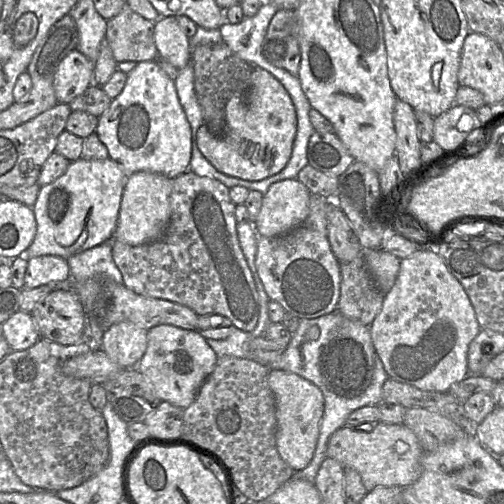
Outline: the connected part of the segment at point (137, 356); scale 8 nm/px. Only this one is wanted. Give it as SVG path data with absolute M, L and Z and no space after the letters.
M122 321L104 331L101 350L123 369L135 368L147 348L147 331Z

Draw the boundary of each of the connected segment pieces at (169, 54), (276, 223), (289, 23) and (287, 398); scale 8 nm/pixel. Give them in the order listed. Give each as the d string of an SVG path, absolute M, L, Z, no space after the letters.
M176 16L159 17L156 20L154 39L159 57L177 69L182 69L190 63L190 38L181 29Z
M298 179L272 184L254 222L259 236L277 237L301 225L310 213L309 189Z
M278 9L263 39L261 52L272 65L298 76L301 61L299 21L294 9Z
M271 369L268 382L276 405L278 453L295 472L301 471L309 465L316 449L324 412L322 392L312 382L285 370Z

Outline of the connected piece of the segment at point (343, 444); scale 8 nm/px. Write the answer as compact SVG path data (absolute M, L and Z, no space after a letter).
M380 421L363 430L345 425L330 436L327 446L327 457L357 471L367 492L380 486L404 488L413 484L421 474L423 454L416 435L407 426Z

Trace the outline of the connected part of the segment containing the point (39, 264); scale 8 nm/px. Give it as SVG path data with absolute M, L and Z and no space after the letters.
M42 255L28 259L24 288L41 285L70 286L70 267L67 259L55 255Z

